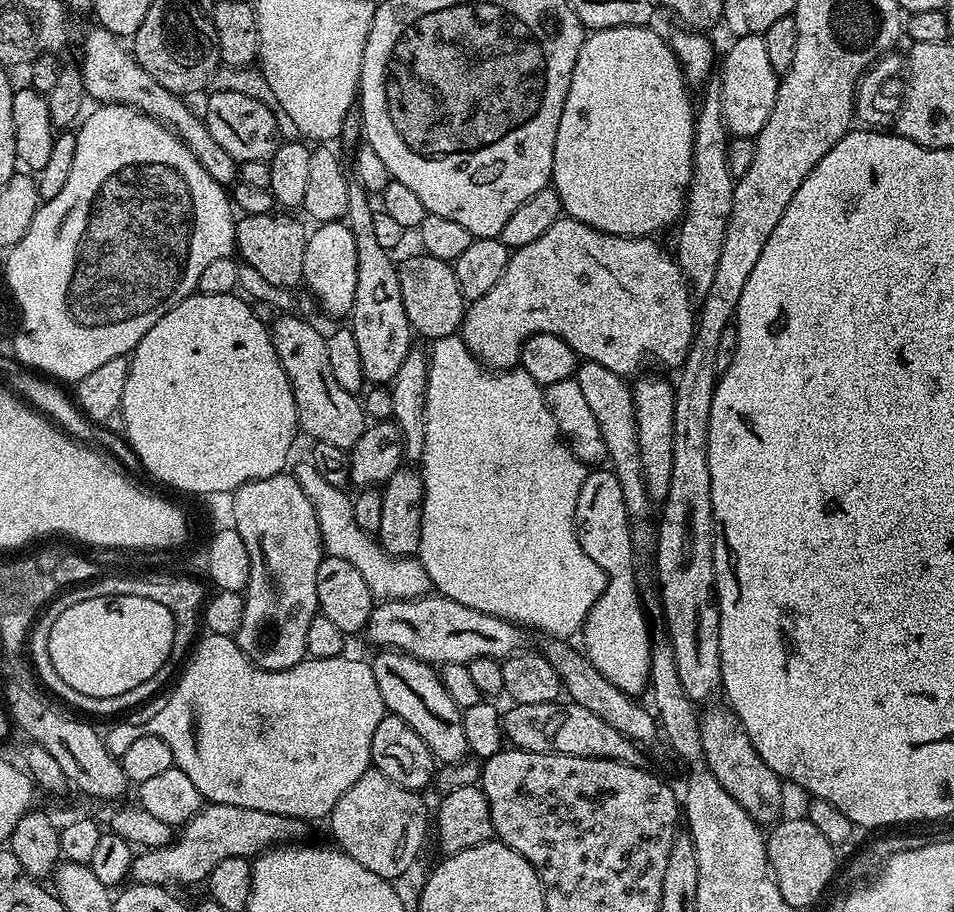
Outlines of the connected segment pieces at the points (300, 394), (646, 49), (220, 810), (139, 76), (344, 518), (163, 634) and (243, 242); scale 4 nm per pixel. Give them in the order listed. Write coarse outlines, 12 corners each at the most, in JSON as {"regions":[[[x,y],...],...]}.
{"regions":[[[277,315],[270,331],[315,442],[352,449],[363,403],[338,386],[326,336],[311,319]],[[601,28],[574,62],[550,184],[571,219],[684,215],[696,134],[671,43]],[[208,802],[171,844],[141,851],[137,884],[203,885],[255,858],[305,821]],[[112,32],[82,44],[84,91],[126,104],[175,132],[214,181],[238,162],[185,99],[146,73]],[[310,462],[294,469],[324,551],[373,601],[433,591],[419,559],[391,556],[354,522],[353,497]],[[89,595],[50,626],[78,694],[114,698],[172,656],[162,602]],[[241,215],[235,251],[274,286],[303,281],[306,228]]]}

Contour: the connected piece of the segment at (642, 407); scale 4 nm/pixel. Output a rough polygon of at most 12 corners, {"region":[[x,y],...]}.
{"region":[[673,381],[631,385],[638,450],[652,502],[670,490]]}

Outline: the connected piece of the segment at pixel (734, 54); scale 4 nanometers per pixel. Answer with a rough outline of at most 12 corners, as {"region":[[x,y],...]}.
{"region":[[763,35],[738,36],[718,77],[733,137],[760,133],[781,77]]}

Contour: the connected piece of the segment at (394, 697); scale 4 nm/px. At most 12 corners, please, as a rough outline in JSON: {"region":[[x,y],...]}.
{"region":[[405,652],[370,663],[385,709],[441,765],[469,755],[439,671]]}

